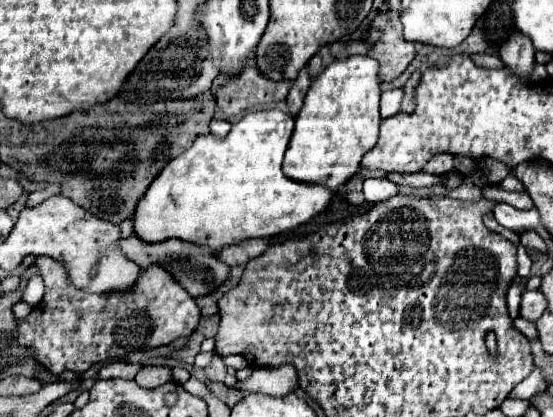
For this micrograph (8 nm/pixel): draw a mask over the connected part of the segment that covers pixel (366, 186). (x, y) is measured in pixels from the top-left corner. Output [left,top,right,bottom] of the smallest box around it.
[363,178,399,202]

